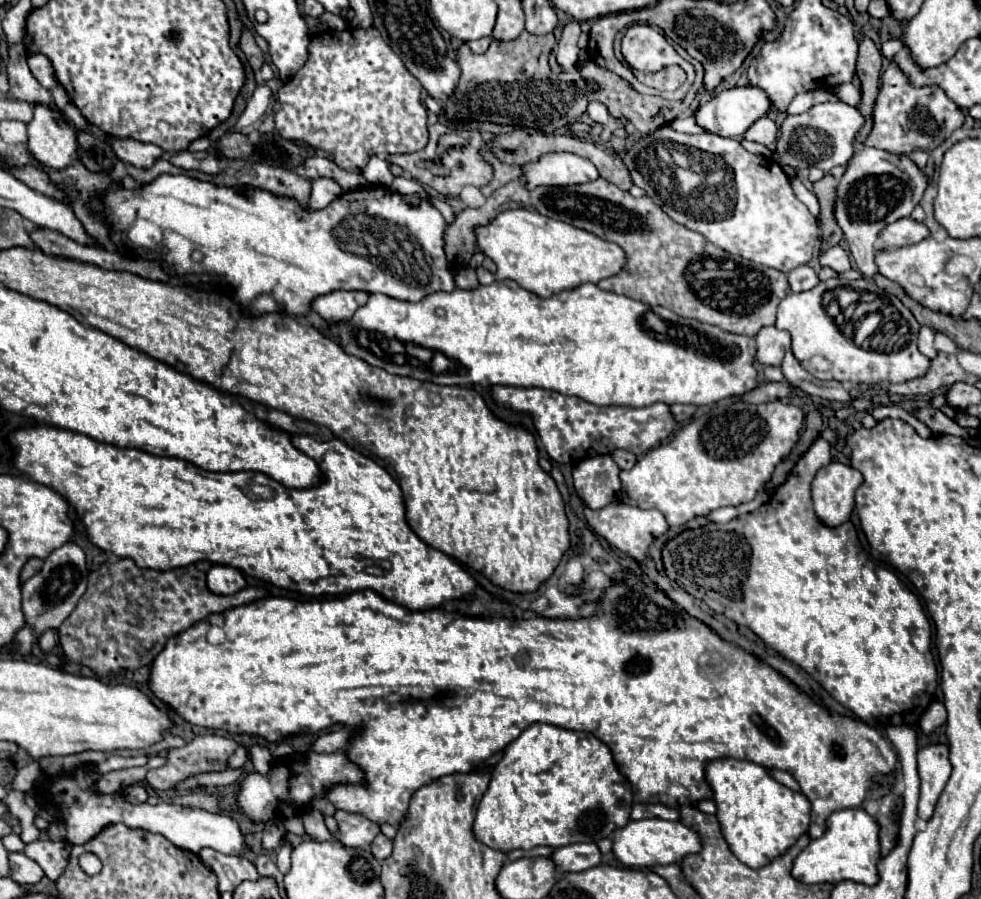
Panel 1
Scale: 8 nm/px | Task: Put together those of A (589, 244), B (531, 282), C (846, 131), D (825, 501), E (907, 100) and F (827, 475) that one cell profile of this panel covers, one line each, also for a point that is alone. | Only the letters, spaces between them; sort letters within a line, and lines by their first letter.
A B
C
D F
E

